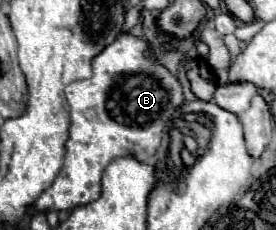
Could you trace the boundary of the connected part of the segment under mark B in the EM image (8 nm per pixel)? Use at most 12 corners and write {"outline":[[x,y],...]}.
{"outline":[[122,33],[68,85],[68,151],[38,211],[100,197],[116,157],[154,157],[180,81]]}

